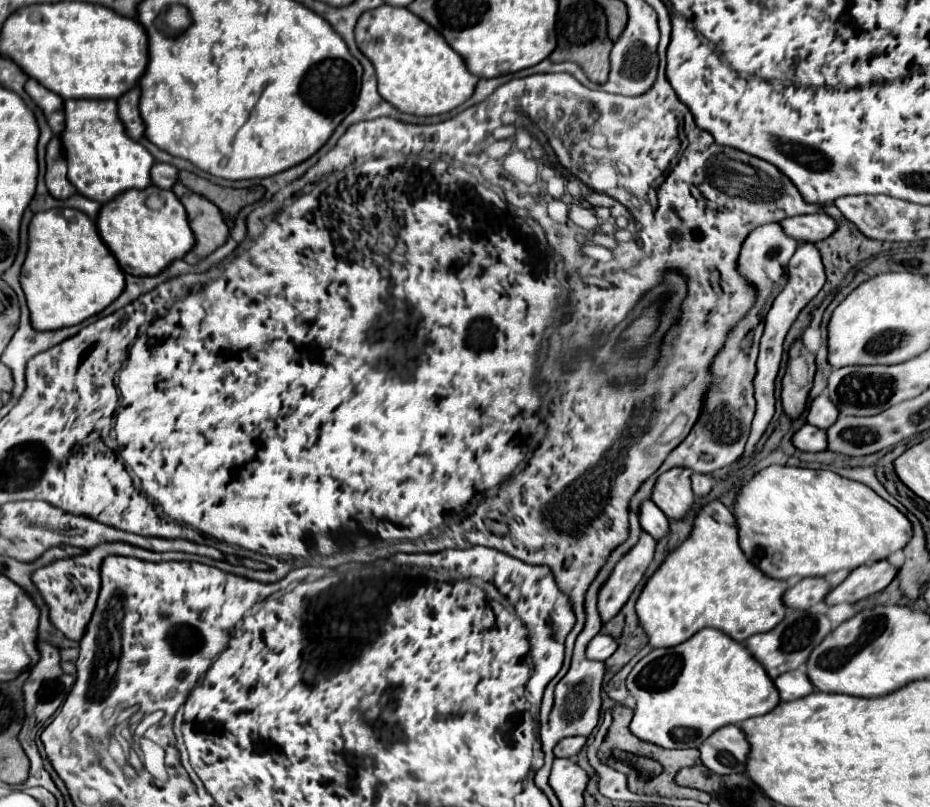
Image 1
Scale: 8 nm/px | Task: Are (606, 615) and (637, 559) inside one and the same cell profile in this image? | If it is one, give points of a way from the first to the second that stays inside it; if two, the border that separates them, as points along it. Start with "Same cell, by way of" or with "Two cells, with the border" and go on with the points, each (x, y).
Same cell, by way of (609, 608)

